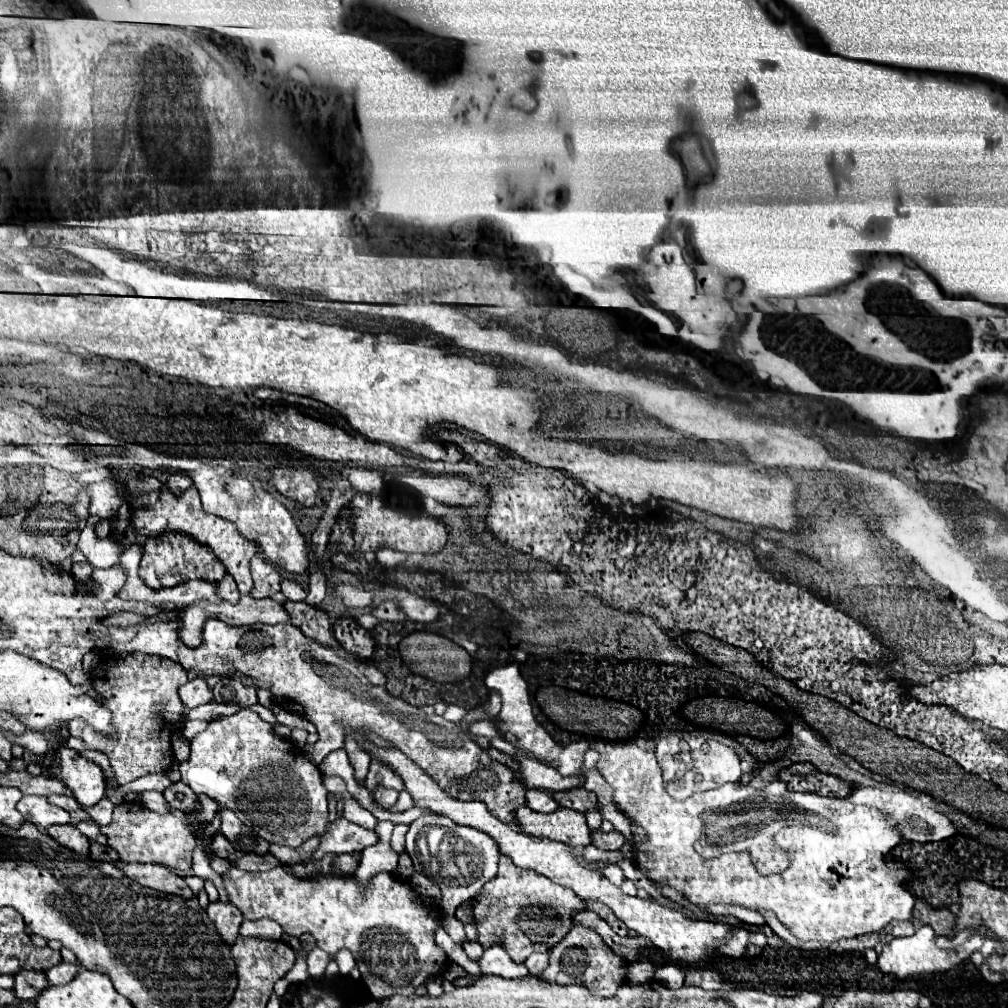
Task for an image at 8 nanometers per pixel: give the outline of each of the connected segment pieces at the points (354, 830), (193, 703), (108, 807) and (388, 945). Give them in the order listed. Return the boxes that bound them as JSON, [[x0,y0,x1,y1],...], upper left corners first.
[[312,816,378,860],[178,676,212,708],[84,798,114,826],[224,866,448,1000]]

